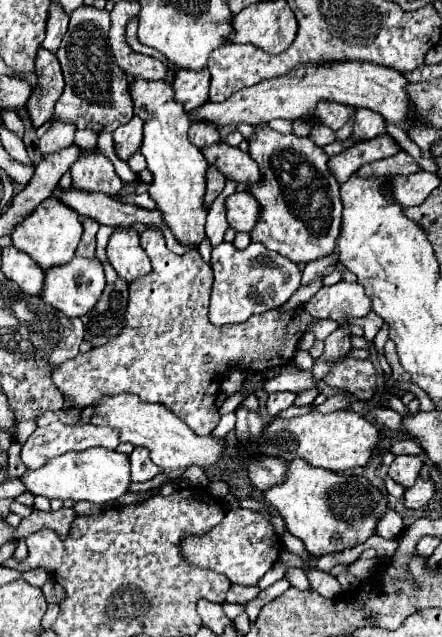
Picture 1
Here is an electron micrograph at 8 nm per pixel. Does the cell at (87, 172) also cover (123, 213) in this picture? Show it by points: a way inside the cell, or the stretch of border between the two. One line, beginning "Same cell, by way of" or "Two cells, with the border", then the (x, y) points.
Two cells, with the border (72, 188), (76, 190), (83, 190), (84, 192), (101, 192), (102, 194), (107, 194), (108, 196), (115, 197)

